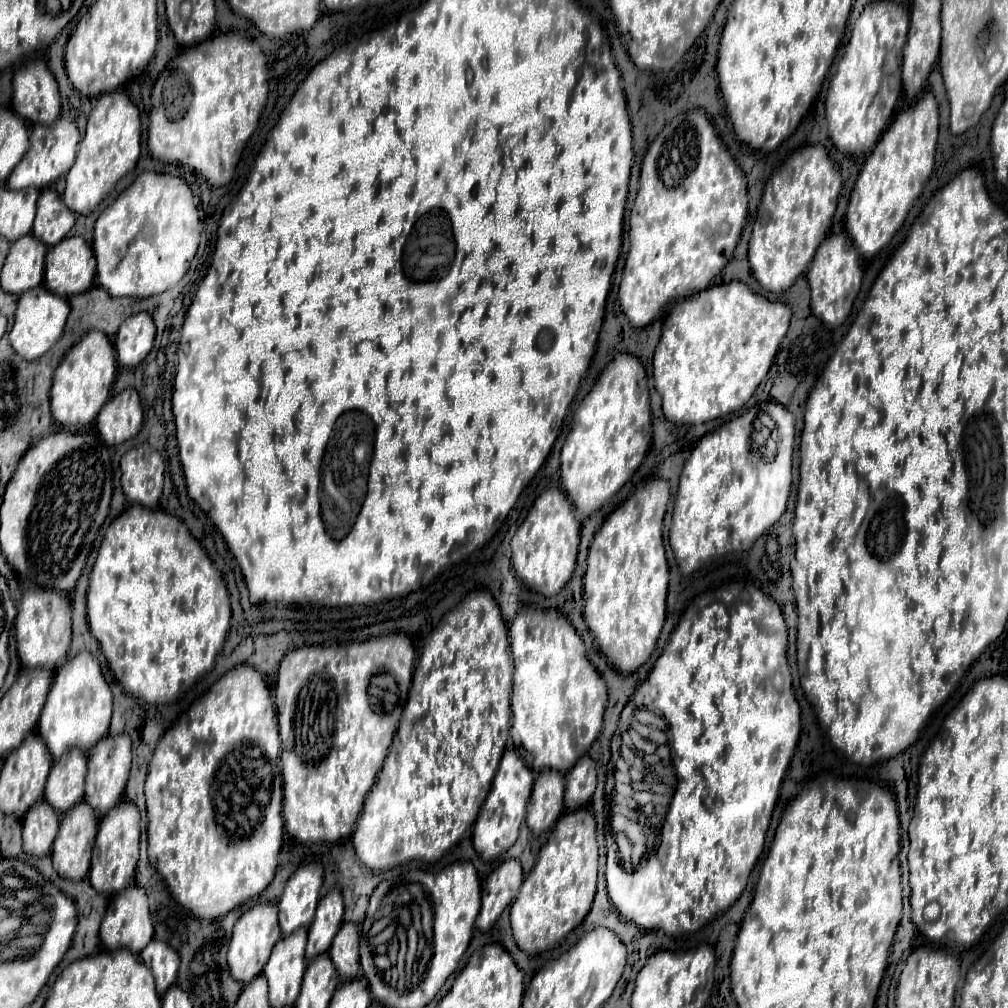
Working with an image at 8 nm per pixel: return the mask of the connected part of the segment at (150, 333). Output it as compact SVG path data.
M140 311L132 317L128 317L118 333L116 333L116 355L118 363L124 367L136 367L152 349L156 335L156 325L150 317L150 313Z

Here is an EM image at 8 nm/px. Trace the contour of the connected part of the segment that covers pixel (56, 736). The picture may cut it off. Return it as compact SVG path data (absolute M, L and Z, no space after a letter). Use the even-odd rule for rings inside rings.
M80 651L76 657L68 659L64 665L56 669L52 689L40 713L38 733L54 759L58 759L70 747L78 747L86 753L92 745L100 741L100 735L108 733L110 717L112 691L102 677L100 663L88 651Z

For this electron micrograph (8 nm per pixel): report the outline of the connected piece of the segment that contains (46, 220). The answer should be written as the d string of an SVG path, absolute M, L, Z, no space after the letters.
M44 189L40 191L36 203L36 219L32 233L44 245L56 245L68 235L74 225L74 219L76 215L62 203L60 195L52 189Z

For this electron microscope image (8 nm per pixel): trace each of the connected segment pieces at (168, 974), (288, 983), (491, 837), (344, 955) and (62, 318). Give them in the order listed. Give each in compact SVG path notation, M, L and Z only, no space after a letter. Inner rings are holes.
M152 939L140 955L142 955L142 961L152 969L154 979L156 979L156 989L162 995L172 983L176 983L176 971L180 965L180 957L176 955L172 947L168 947L166 943L158 939Z
M302 927L290 937L282 937L272 949L272 955L262 971L264 977L268 979L272 1007L294 1005L300 993L302 975L306 971L306 957L304 957L306 939L308 929Z
M514 747L506 749L506 753L500 761L500 767L498 767L498 773L494 777L492 789L480 809L480 815L474 823L474 833L472 833L474 849L478 851L478 855L484 861L494 861L502 851L506 851L518 839L520 825L526 817L526 805L530 799L532 785L534 785L532 769L524 763L524 759L516 753Z
M342 923L340 931L336 933L332 947L330 947L330 957L336 965L336 971L342 981L354 979L360 973L360 931L358 923Z
M44 285L32 289L32 291L26 291L24 295L18 297L18 307L14 313L14 325L12 325L12 331L8 335L10 345L14 347L14 351L20 357L24 357L28 361L42 357L62 335L68 313L70 313L68 301L64 297L48 291Z

